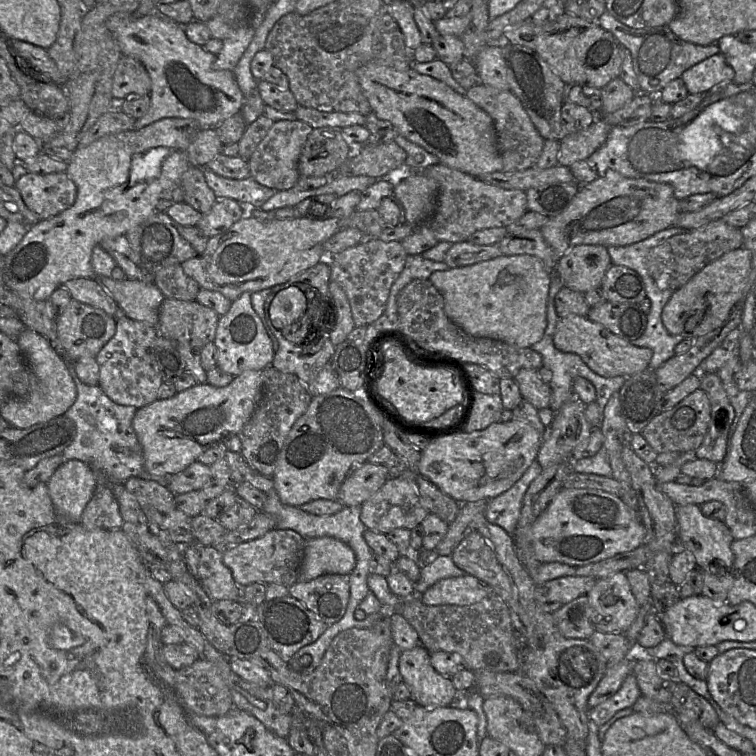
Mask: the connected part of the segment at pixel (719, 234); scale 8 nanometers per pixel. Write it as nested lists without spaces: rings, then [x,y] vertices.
[[[722,219],[713,220],[699,228],[673,235],[651,249],[647,256],[647,270],[659,289],[675,291],[706,265],[742,247],[742,244],[739,228],[728,225]]]

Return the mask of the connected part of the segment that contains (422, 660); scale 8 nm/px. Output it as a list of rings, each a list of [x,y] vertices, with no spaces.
[[[418,646],[411,650],[404,650],[399,657],[399,672],[411,693],[411,699],[425,708],[448,707],[457,694],[457,690],[449,677],[438,673],[430,663],[430,653]]]

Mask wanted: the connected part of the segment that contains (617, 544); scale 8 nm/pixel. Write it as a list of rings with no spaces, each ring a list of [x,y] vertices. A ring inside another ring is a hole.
[[[561,489],[530,526],[530,545],[539,563],[585,566],[629,552],[648,539],[640,518],[616,495],[598,489]]]

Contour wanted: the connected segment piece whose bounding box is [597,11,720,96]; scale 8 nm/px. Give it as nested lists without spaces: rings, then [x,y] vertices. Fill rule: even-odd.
[[[607,11],[599,17],[597,23],[612,33],[618,42],[630,51],[640,93],[651,96],[657,96],[669,82],[680,78],[690,67],[720,53],[716,44],[701,46],[684,41],[667,26],[631,28],[619,22]]]

